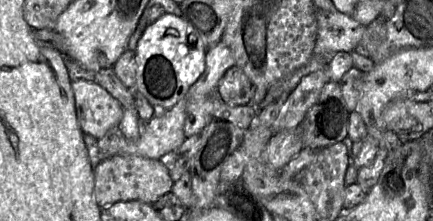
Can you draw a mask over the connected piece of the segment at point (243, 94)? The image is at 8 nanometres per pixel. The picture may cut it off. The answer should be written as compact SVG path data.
M236 65L226 71L217 87L217 93L223 102L236 106L250 104L254 92L255 86Z

